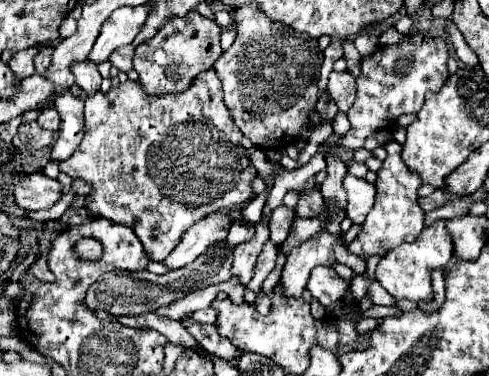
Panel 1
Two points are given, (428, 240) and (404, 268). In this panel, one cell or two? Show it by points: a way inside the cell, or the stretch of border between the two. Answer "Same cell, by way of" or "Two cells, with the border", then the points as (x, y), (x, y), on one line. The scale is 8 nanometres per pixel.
Same cell, by way of (418, 252), (406, 262)

